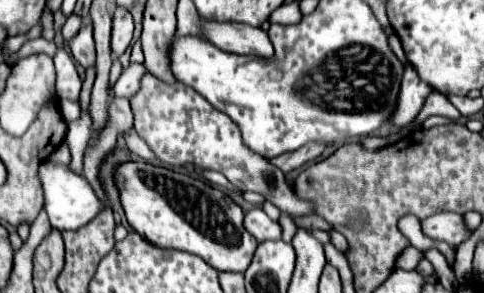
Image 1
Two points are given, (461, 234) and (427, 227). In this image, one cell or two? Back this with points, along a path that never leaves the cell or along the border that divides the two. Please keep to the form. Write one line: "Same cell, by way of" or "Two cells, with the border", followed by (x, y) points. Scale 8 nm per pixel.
Same cell, by way of (435, 221)

